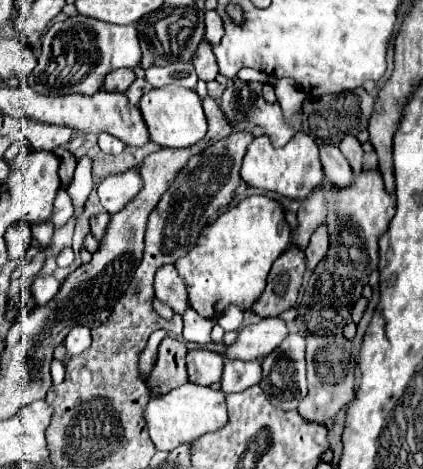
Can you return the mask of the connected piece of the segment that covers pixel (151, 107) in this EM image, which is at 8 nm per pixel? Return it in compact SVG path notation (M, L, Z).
M167 86L167 88L153 88L147 94L143 94L139 108L143 112L143 120L149 128L151 142L159 146L171 146L171 148L181 148L181 146L191 146L203 140L207 134L207 120L203 114L201 98L197 96L195 90L187 88L177 88L177 86Z

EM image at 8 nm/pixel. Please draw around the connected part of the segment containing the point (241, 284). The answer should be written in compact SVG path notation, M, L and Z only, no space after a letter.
M249 196L235 208L229 208L211 226L201 230L197 246L175 264L187 282L191 308L205 318L221 316L231 304L251 310L251 304L265 288L273 262L289 244L291 230L279 202L267 196Z

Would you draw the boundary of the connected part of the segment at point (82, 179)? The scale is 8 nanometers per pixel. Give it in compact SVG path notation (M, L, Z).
M83 156L77 162L73 180L69 184L69 194L73 196L73 204L75 204L75 218L81 216L83 212L83 204L89 198L91 190L93 190L93 180L91 180L91 168L93 168L93 160Z

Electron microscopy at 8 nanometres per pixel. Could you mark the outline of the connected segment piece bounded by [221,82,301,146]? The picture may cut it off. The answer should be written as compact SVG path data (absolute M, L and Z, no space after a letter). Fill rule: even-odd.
M241 82L235 90L225 90L223 98L221 98L221 110L225 112L227 120L233 124L235 130L239 130L239 132L243 132L243 130L245 132L263 132L271 138L271 142L275 146L287 144L287 140L291 140L291 136L301 130L301 114L293 116L291 122L285 122L277 101L275 104L265 102L259 82Z

